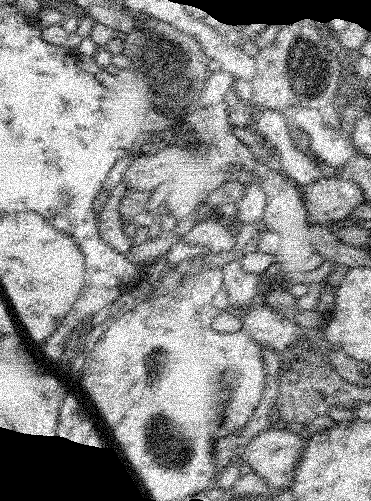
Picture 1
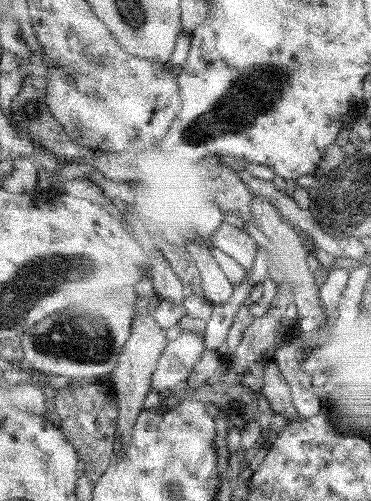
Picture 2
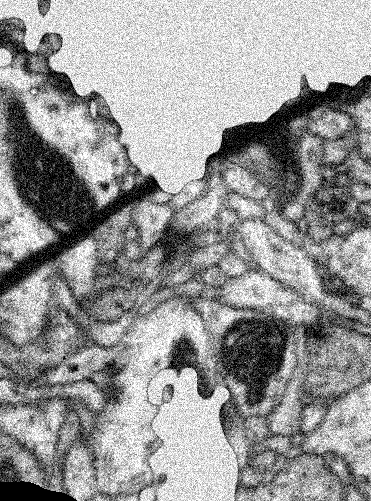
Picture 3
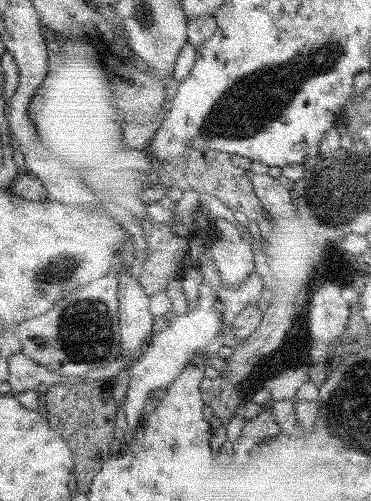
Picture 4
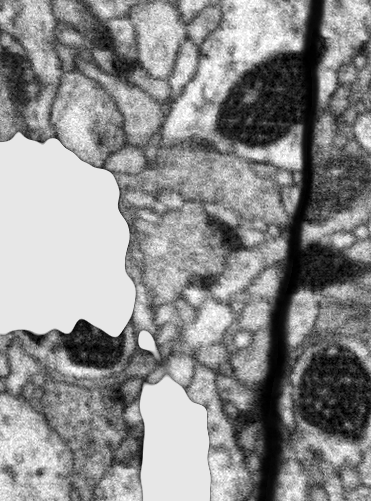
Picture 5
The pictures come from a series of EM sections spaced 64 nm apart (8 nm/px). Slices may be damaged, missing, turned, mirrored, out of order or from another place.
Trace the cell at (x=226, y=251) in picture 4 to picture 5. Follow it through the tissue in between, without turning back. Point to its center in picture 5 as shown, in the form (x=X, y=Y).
(x=245, y=266)

